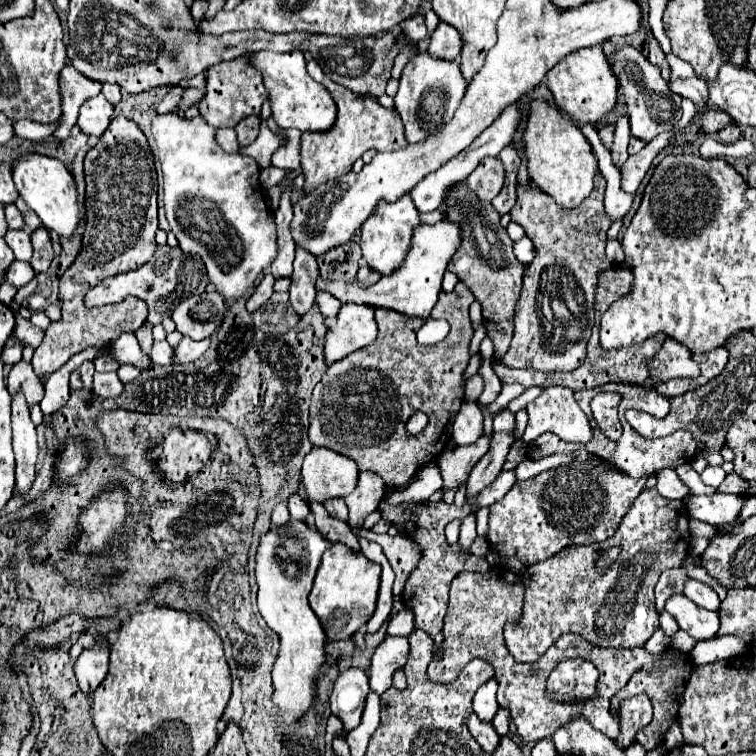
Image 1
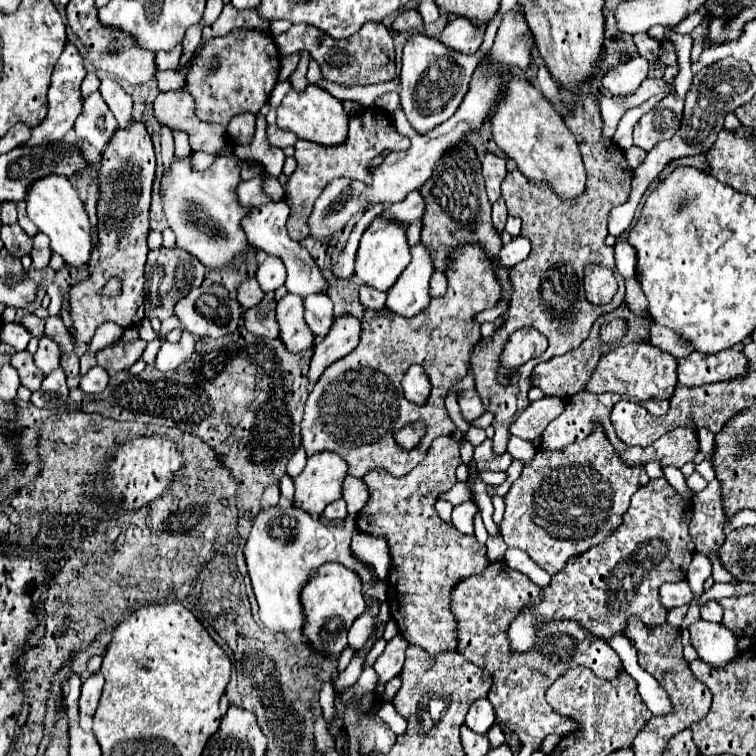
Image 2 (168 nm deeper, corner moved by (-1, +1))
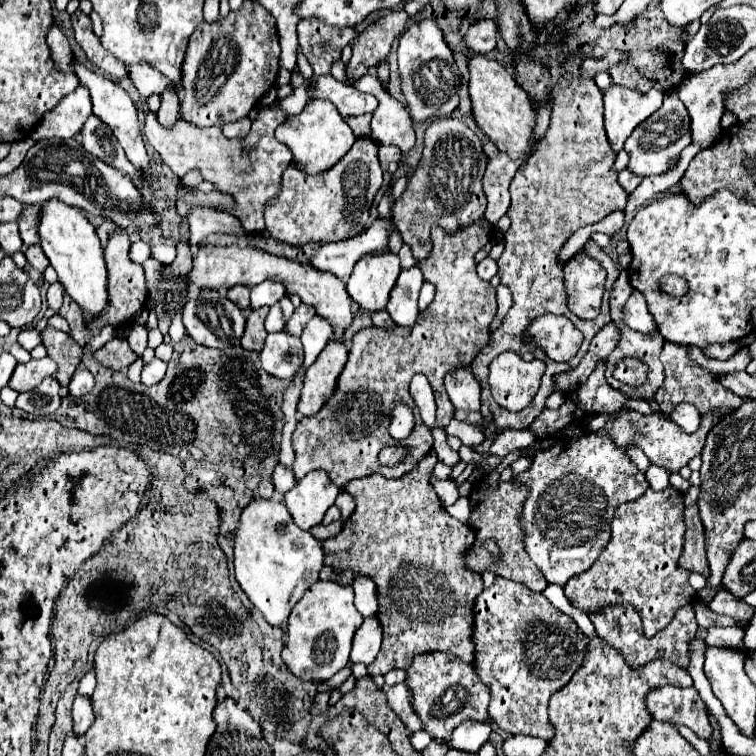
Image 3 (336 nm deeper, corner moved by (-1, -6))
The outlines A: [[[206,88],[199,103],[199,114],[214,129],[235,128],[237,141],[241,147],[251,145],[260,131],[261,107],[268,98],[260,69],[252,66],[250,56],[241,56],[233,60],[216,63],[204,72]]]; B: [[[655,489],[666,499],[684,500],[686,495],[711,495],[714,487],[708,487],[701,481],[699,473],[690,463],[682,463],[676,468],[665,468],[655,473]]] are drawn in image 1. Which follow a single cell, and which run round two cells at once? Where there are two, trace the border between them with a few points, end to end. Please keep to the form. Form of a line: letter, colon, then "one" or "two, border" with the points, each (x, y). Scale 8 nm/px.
A: two, border (259, 116), (251, 114), (243, 118), (235, 127)
B: two, border (675, 468), (676, 475), (688, 486), (690, 493)

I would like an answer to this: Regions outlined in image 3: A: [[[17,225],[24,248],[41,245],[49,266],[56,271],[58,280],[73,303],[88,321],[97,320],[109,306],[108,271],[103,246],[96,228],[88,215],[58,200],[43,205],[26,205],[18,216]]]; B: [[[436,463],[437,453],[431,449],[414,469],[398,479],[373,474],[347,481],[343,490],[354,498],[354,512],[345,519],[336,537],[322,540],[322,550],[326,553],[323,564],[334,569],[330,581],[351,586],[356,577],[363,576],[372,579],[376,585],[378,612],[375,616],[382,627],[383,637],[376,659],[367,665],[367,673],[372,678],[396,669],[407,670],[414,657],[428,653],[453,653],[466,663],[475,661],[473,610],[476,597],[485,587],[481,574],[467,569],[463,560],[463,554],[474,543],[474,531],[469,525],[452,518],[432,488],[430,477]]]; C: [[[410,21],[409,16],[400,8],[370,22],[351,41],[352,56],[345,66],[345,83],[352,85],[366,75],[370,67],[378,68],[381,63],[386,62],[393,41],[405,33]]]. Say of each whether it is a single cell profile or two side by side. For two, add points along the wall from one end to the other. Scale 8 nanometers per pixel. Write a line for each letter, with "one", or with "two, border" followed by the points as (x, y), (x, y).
A: two, border (43, 205), (37, 222), (39, 243)
B: one
C: one

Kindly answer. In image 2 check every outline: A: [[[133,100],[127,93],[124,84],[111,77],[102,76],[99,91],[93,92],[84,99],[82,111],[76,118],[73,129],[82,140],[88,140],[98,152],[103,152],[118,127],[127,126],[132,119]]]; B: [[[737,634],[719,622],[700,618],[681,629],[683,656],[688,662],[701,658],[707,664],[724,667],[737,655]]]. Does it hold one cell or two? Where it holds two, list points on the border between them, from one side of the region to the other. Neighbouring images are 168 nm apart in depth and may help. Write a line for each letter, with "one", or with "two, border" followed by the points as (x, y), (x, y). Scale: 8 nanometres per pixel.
A: two, border (99, 91), (102, 100), (119, 126)
B: two, border (687, 629), (690, 643), (699, 657)

